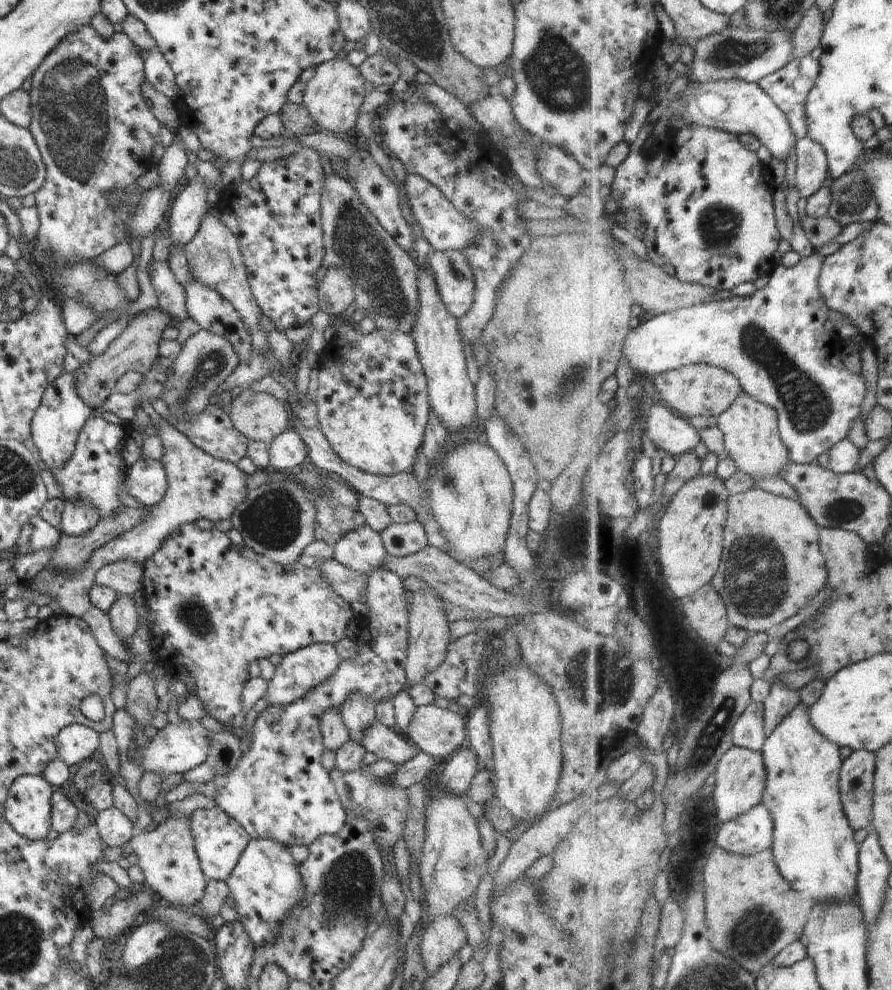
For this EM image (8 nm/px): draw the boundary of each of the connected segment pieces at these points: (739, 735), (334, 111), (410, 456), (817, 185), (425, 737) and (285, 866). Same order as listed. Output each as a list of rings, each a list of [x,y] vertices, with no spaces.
[[[752,701],[734,725],[734,742],[741,747],[763,752],[768,738],[765,728],[765,703]]]
[[[333,58],[315,68],[314,76],[307,81],[303,105],[322,128],[323,133],[346,132],[354,128],[366,91],[359,67],[353,67],[346,58]]]
[[[338,317],[331,318],[331,322],[335,325],[335,335],[328,337],[328,343],[325,348],[317,354],[318,364],[318,389],[316,390],[315,405],[317,406],[317,421],[322,434],[330,443],[332,450],[350,466],[360,469],[363,473],[374,476],[395,475],[404,471],[408,471],[416,462],[418,448],[422,444],[425,437],[425,428],[431,415],[431,404],[429,403],[429,392],[427,378],[421,365],[414,339],[408,333],[402,332],[394,327],[385,327],[384,329],[374,329],[371,333],[362,333],[357,326],[357,318],[349,318],[339,320]]]
[[[810,137],[799,139],[795,180],[800,197],[808,200],[820,192],[828,178],[831,178],[831,166],[825,146]]]
[[[434,703],[417,706],[405,732],[423,753],[440,761],[466,745],[462,711],[454,713]]]
[[[250,839],[238,864],[225,880],[236,901],[237,919],[248,933],[251,943],[254,943],[255,952],[277,935],[277,928],[285,921],[286,913],[303,899],[304,887],[298,865],[288,846],[272,839]]]

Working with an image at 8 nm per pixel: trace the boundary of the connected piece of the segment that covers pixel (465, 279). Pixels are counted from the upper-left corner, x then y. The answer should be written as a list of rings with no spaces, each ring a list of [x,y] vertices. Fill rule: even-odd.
[[[431,250],[427,264],[432,269],[447,311],[459,320],[470,312],[476,288],[476,275],[467,258],[461,250]]]

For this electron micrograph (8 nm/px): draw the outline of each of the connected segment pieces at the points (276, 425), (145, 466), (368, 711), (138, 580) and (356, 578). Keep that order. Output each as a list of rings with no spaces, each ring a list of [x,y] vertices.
[[[250,388],[234,397],[227,411],[236,430],[249,441],[271,443],[281,432],[292,428],[285,402]]]
[[[142,456],[128,468],[124,485],[125,491],[140,504],[153,507],[166,494],[167,472],[160,460],[147,460]]]
[[[350,692],[341,704],[341,717],[353,741],[361,744],[366,728],[376,722],[374,706],[374,702],[359,692]]]
[[[131,560],[118,561],[103,566],[95,574],[95,584],[115,589],[119,595],[132,596],[142,590],[145,571]]]
[[[336,559],[327,560],[318,569],[326,577],[334,592],[350,605],[356,601],[365,602],[366,583],[369,575],[361,575],[340,564]]]

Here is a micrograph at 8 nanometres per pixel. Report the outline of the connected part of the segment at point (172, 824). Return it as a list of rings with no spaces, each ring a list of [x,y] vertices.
[[[164,810],[158,829],[144,831],[131,838],[132,850],[138,857],[138,866],[145,876],[144,882],[154,889],[155,894],[160,894],[174,907],[192,906],[204,896],[208,878],[202,872],[188,818],[166,813]]]

